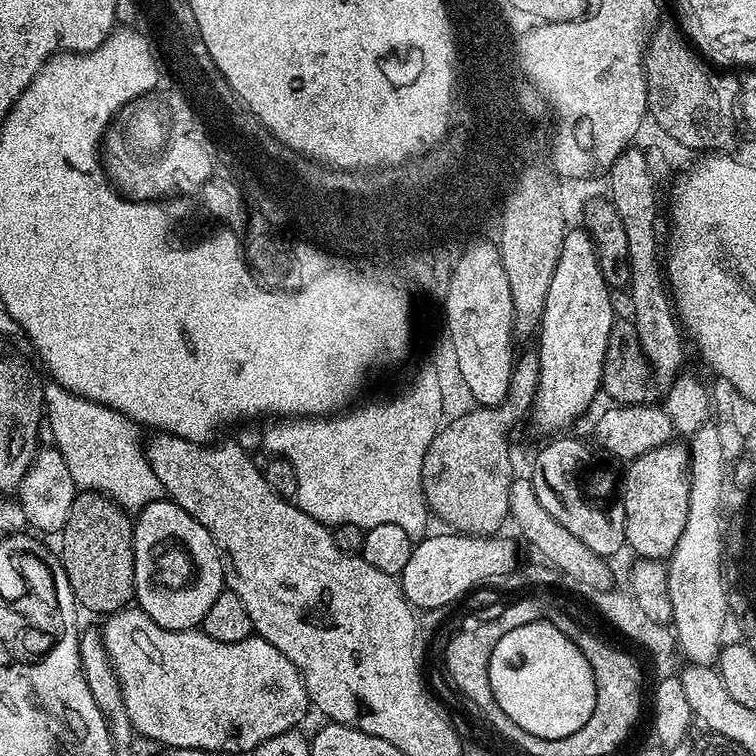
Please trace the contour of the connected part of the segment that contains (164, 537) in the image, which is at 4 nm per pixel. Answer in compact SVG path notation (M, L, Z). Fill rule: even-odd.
M170 498L155 500L140 509L134 520L132 530L134 538L134 582L136 583L135 603L141 612L145 612L158 626L175 632L186 632L203 625L206 610L214 606L214 598L225 591L226 565L220 547L214 538L182 506Z

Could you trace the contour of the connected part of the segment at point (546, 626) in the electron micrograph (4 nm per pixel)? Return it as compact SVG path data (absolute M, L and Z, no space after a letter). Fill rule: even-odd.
M544 618L510 630L510 634L505 634L498 646L494 646L494 654L490 654L490 690L494 690L498 706L502 706L522 730L530 730L539 740L566 738L574 734L574 730L582 730L594 714L596 687L589 662L574 642Z

